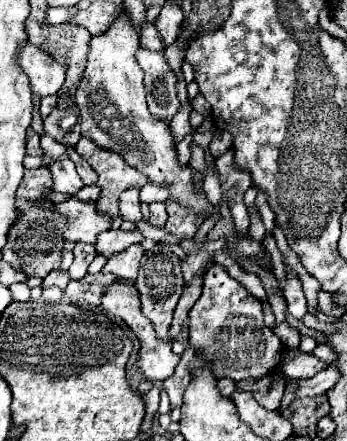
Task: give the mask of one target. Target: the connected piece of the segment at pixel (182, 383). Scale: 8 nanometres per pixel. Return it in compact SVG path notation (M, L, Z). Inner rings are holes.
M186 347L186 351L180 355L180 363L178 363L176 371L172 373L172 377L168 377L164 381L164 389L166 389L168 397L170 397L172 407L180 407L182 405L184 391L186 391L188 383L192 381L192 375L188 371L188 363L190 363L192 357L194 357L194 349L192 347Z

